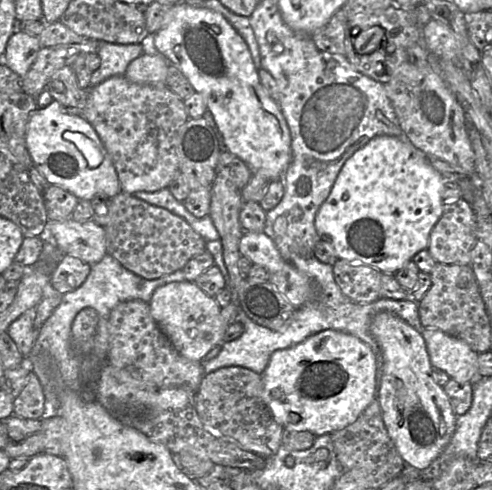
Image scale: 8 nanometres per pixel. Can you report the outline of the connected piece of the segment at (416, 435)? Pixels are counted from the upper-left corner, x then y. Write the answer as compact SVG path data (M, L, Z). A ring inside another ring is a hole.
M391 312L376 314L370 328L384 363L377 399L385 427L405 464L423 470L450 443L457 415L443 386L434 379L433 366L421 332Z

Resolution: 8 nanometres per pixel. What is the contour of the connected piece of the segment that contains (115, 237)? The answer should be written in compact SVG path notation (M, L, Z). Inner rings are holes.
M122 191L109 199L113 203L111 223L103 227L106 234L107 253L134 274L147 280L157 279L181 270L191 258L206 250L206 240L195 232L182 217Z

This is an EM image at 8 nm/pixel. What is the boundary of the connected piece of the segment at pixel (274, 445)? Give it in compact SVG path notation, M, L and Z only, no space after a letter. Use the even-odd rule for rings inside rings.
M227 366L205 374L196 391L195 407L208 430L233 440L244 450L268 459L282 445L284 428L276 422L264 399L262 375L248 368Z

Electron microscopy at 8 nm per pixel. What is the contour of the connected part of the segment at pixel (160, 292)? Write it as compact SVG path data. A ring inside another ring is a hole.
M171 282L158 287L149 302L150 312L162 333L185 358L203 362L208 352L223 344L227 326L221 316L221 307L194 282Z

